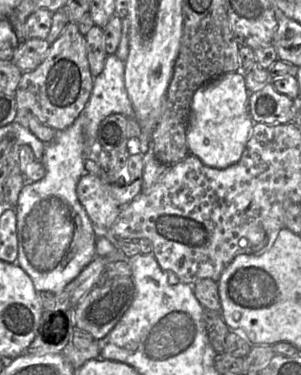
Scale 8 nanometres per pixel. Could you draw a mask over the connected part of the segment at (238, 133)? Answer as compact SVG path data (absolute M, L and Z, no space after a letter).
M240 71L219 76L195 91L187 129L191 155L216 169L228 168L240 160L254 125L249 113L249 94Z

